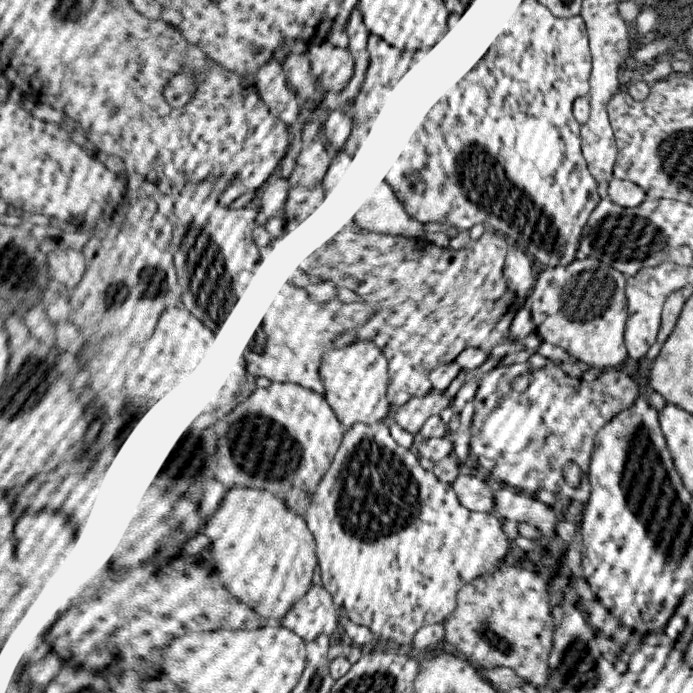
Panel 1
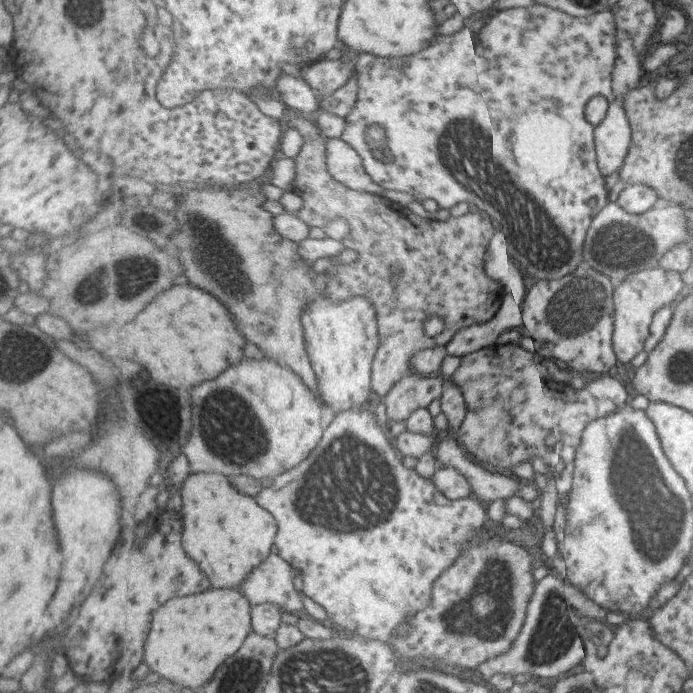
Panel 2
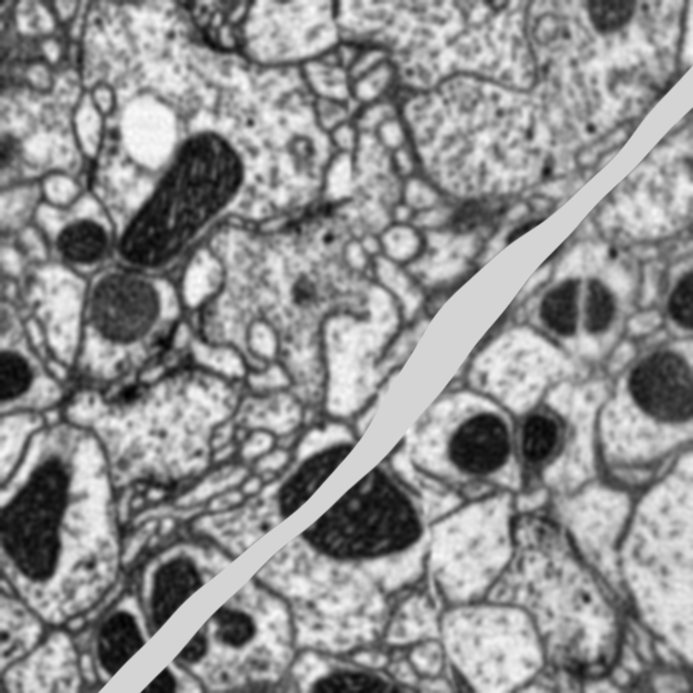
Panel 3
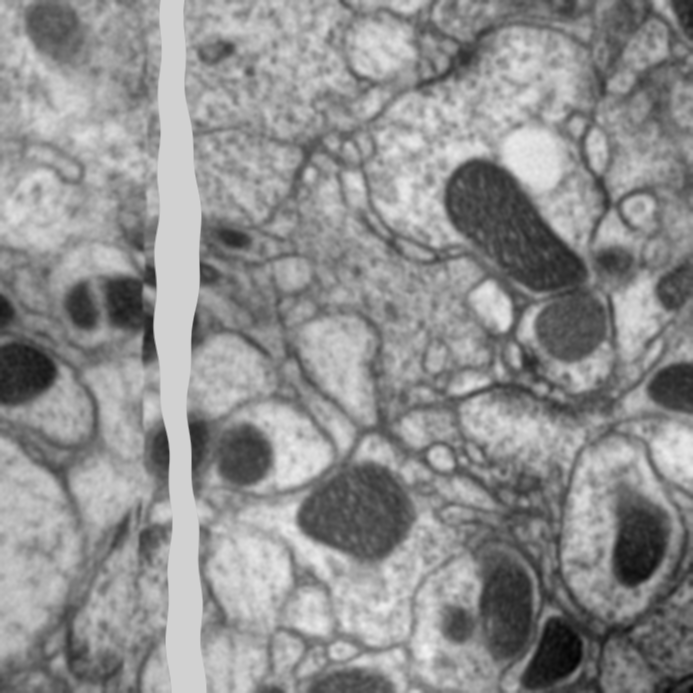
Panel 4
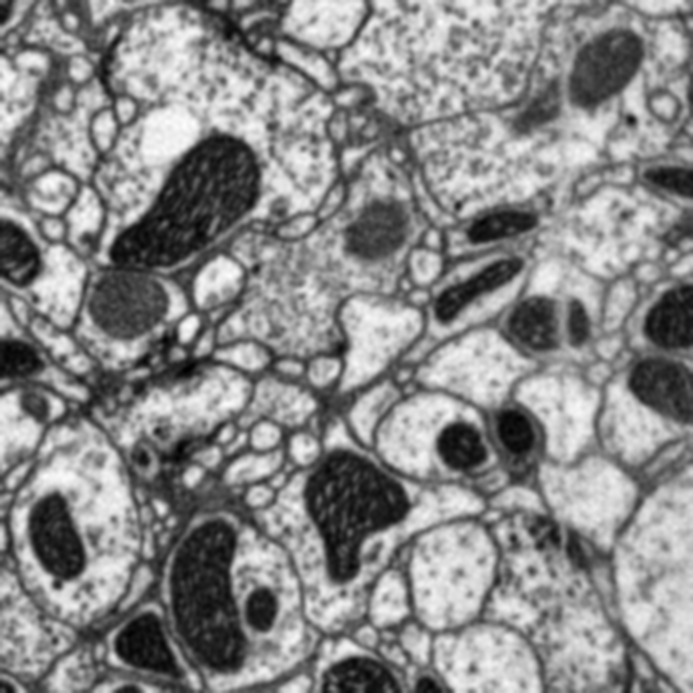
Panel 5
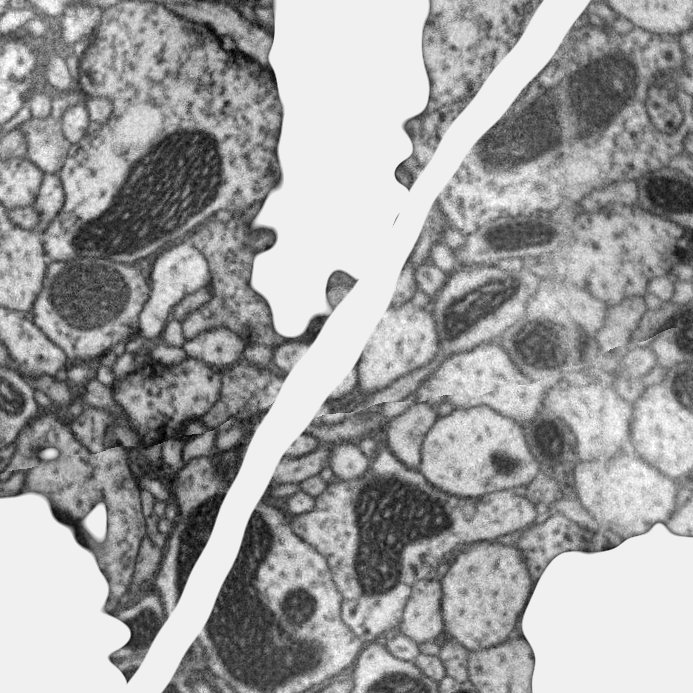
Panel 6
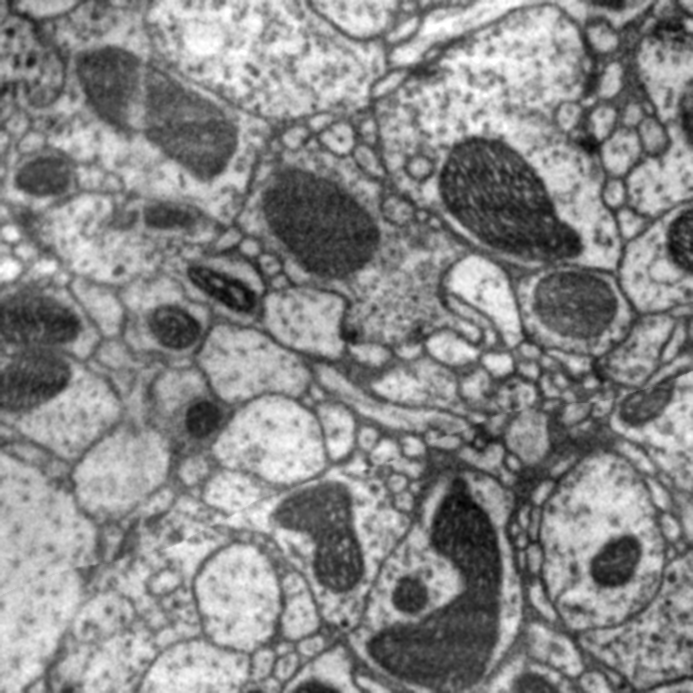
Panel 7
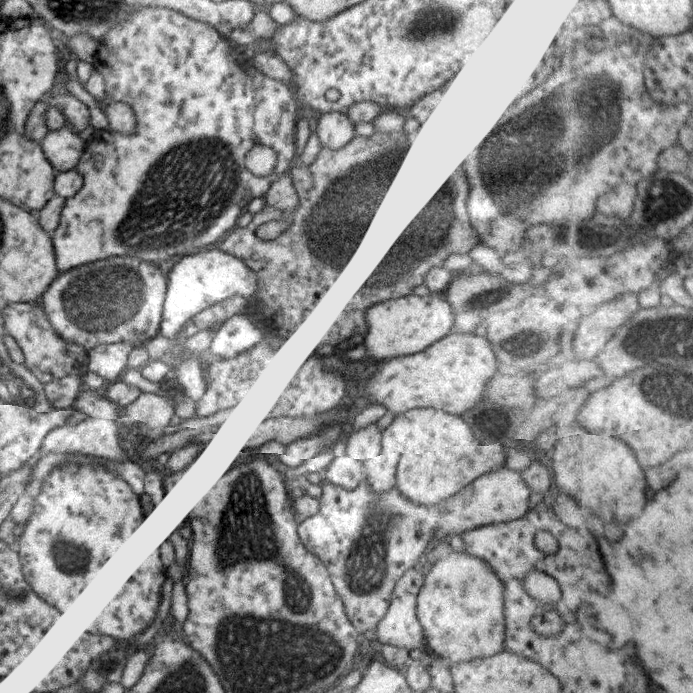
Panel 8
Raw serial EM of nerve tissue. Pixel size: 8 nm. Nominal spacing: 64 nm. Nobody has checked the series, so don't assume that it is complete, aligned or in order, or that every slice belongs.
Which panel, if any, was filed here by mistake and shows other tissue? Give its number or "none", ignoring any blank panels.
none

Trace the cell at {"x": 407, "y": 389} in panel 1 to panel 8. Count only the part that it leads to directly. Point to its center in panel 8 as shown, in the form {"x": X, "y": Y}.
{"x": 358, "y": 213}

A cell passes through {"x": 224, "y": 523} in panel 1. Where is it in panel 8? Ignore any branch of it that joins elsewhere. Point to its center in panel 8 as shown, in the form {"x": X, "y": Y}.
{"x": 461, "y": 607}

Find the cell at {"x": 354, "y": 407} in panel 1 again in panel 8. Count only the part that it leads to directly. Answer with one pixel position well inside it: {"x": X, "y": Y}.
{"x": 405, "y": 325}

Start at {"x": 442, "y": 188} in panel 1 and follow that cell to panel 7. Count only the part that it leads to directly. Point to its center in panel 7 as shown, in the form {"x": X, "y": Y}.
{"x": 504, "y": 177}

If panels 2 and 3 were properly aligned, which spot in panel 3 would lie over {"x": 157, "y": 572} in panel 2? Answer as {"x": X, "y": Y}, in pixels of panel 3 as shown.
{"x": 534, "y": 575}

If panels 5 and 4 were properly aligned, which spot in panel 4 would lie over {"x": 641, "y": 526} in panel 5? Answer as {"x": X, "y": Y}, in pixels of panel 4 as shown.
{"x": 62, "y": 504}

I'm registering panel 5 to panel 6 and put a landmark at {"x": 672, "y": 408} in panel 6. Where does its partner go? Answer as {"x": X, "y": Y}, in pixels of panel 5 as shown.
{"x": 633, "y": 398}

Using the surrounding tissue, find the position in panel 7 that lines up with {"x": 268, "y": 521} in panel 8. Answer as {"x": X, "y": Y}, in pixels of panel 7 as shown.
{"x": 434, "y": 516}

